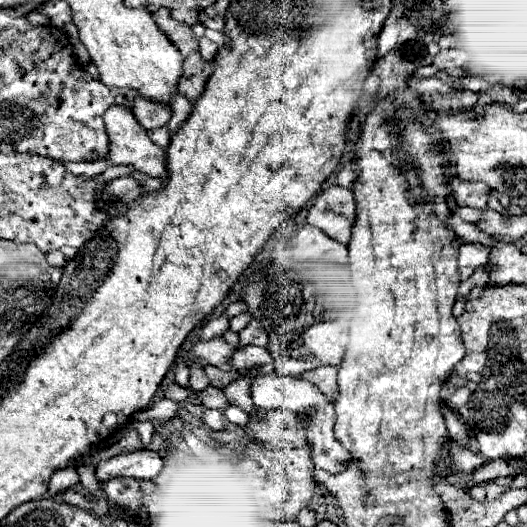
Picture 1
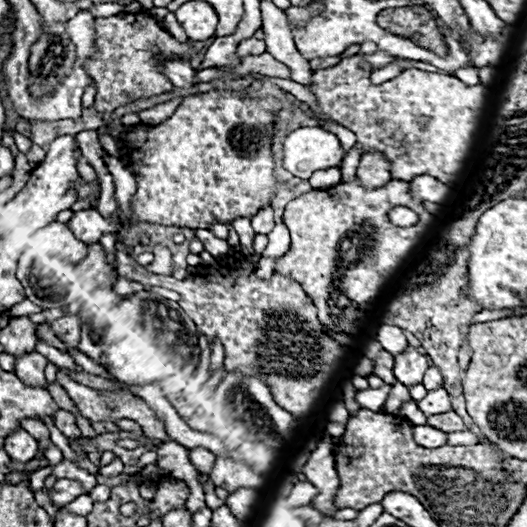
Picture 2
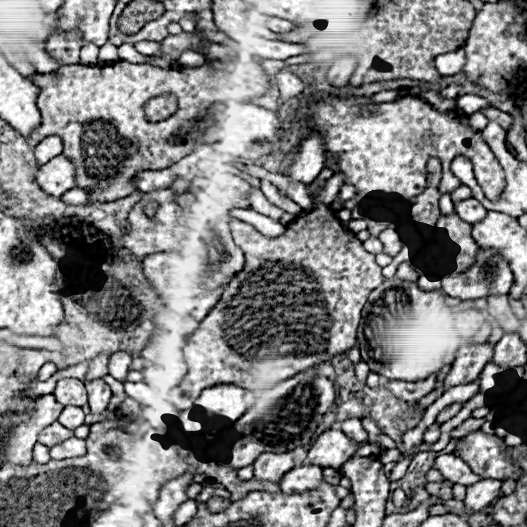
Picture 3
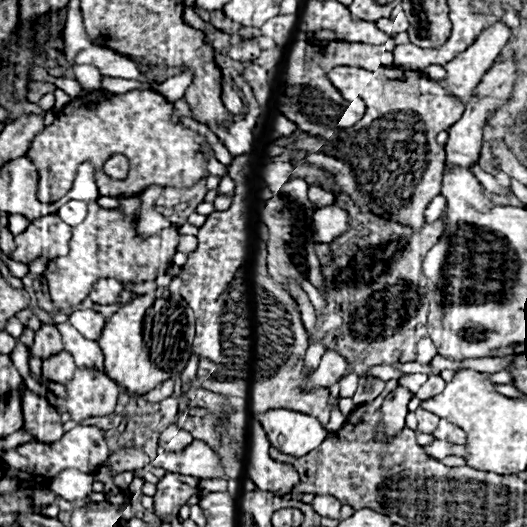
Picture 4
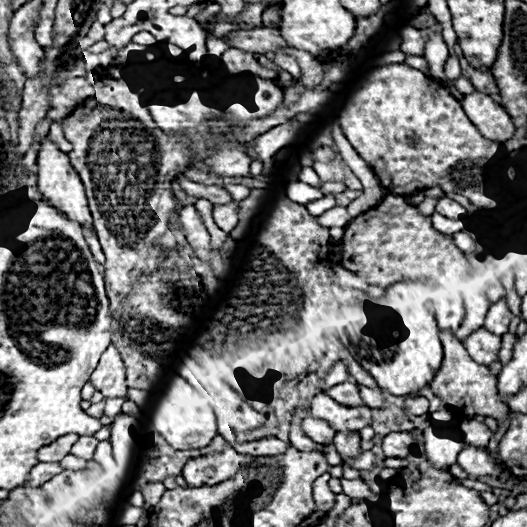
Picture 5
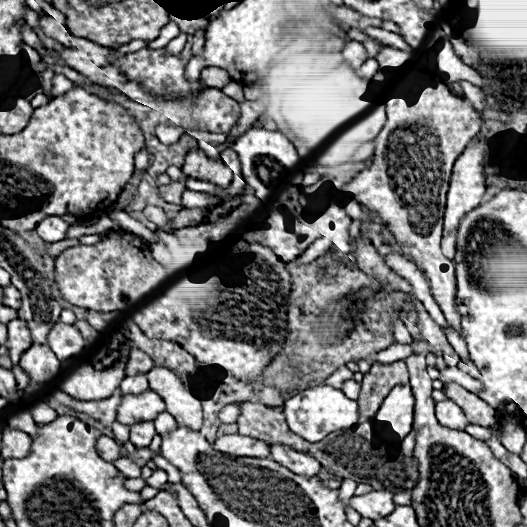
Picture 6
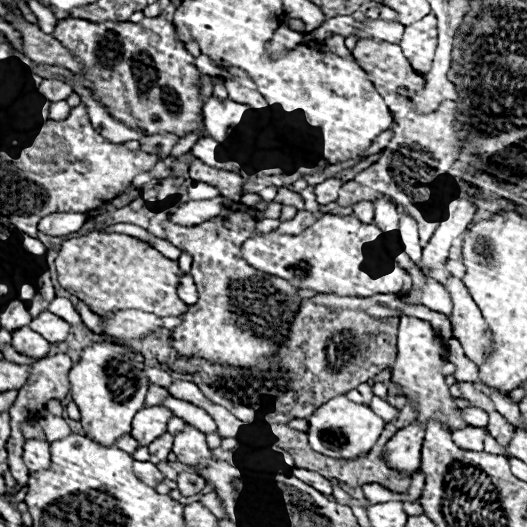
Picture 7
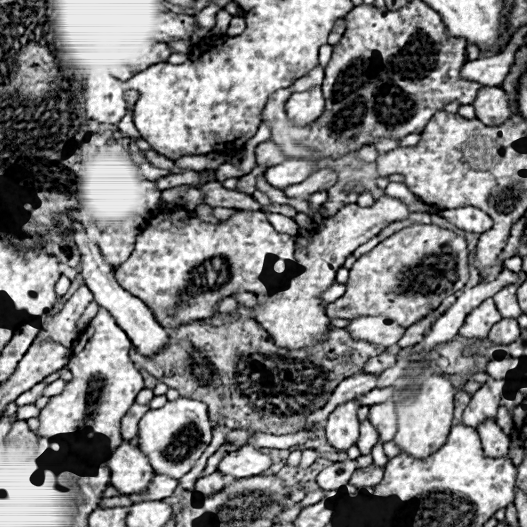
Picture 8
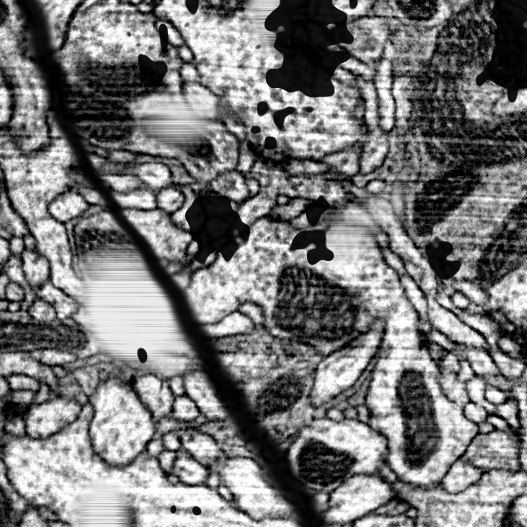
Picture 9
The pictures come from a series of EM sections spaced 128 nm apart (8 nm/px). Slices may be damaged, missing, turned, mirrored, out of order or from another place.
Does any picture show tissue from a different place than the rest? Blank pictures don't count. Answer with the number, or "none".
1

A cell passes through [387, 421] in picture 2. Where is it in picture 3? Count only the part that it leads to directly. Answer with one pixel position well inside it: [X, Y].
[41, 504]

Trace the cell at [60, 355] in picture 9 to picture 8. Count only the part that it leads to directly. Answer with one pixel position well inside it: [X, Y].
[501, 368]

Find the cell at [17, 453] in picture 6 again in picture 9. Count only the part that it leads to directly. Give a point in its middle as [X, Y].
[51, 417]

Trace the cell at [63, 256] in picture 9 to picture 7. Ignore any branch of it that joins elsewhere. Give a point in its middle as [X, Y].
[65, 166]

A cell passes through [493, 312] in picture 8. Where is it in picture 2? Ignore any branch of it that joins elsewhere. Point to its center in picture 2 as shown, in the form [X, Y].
[65, 328]

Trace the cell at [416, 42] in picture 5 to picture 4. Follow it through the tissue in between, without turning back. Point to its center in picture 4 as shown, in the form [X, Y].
[88, 76]

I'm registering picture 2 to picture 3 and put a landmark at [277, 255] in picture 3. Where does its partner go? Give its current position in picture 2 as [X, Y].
[277, 278]

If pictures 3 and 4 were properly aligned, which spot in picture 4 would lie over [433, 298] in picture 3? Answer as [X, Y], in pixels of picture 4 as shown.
[122, 297]

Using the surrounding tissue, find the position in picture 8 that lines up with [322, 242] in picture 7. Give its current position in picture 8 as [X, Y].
[204, 242]

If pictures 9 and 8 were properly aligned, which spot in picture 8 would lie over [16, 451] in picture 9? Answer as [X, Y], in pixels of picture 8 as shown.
[520, 456]

